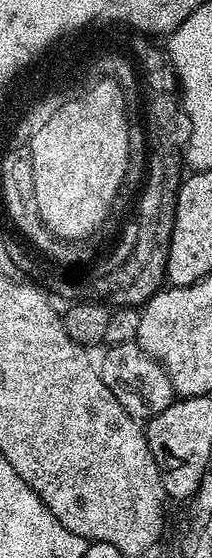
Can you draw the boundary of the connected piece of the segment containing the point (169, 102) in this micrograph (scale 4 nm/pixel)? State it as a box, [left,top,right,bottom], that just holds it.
[102,37,190,308]

